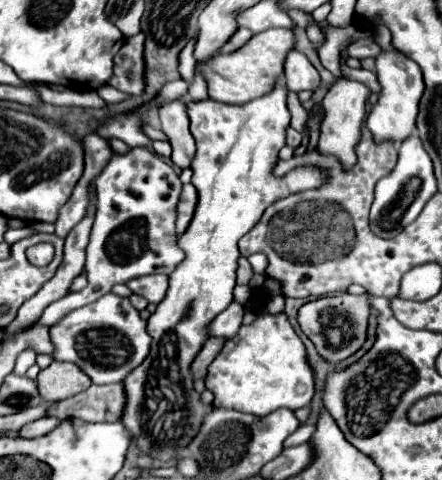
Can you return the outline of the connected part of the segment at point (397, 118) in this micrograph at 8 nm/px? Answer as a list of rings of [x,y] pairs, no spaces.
[[[378,24],[375,28],[375,42],[379,46],[385,48],[385,52],[381,56],[377,56],[377,78],[381,84],[381,94],[377,104],[371,108],[371,112],[367,114],[367,128],[373,132],[375,140],[395,140],[401,142],[405,140],[413,130],[415,130],[415,118],[419,112],[419,102],[421,102],[421,94],[425,92],[425,84],[423,84],[423,74],[421,68],[405,58],[403,54],[399,54],[397,50],[393,50],[391,46],[391,34],[389,28],[383,24]]]

